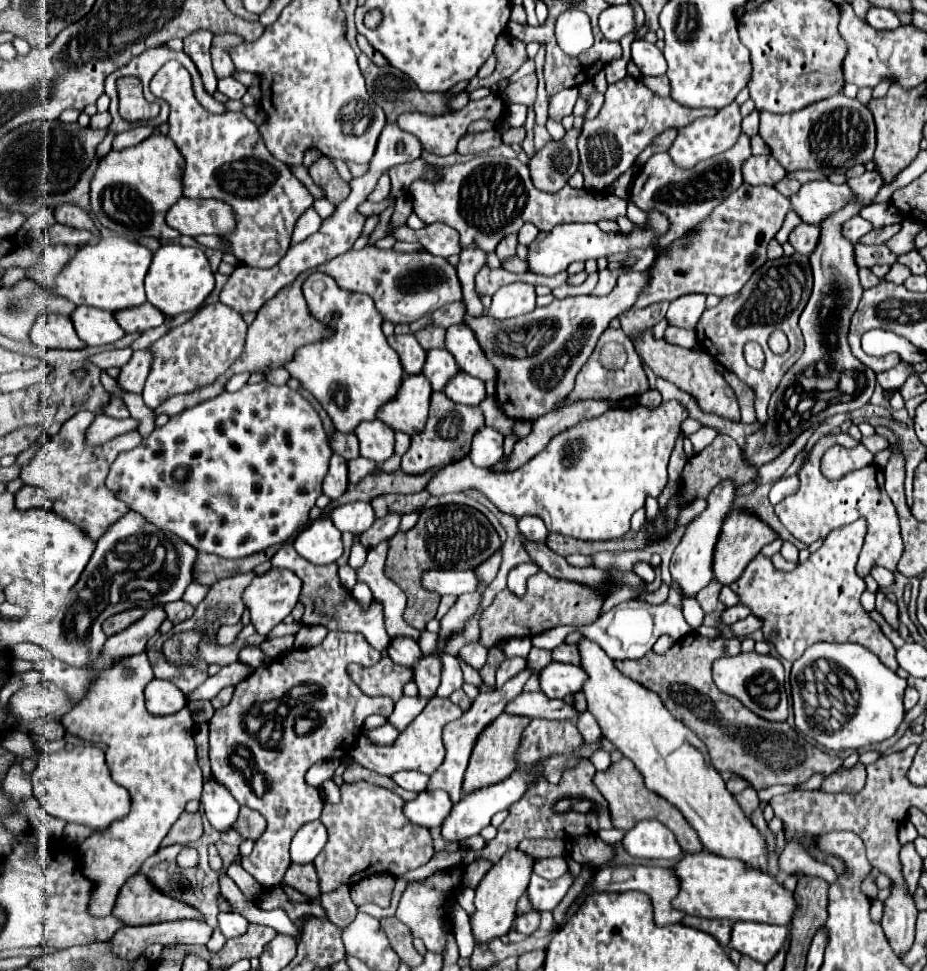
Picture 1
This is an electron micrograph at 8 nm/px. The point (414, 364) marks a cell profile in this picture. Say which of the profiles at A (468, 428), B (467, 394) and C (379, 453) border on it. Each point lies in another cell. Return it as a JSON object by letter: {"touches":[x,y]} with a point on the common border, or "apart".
{"A":"apart","B":"apart","C":"apart"}

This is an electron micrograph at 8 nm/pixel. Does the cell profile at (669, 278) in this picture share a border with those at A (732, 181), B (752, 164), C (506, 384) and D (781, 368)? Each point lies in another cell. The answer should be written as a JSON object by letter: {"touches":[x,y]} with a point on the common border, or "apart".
{"A":{"touches":[719,204]},"B":{"touches":[758,185]},"C":{"touches":[644,287]},"D":{"touches":[745,282]}}

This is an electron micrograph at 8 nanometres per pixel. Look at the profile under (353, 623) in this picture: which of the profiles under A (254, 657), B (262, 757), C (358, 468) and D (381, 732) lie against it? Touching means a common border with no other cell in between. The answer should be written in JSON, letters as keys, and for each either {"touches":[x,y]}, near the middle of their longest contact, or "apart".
{"A":"apart","B":{"touches":[361,633]},"C":"apart","D":"apart"}

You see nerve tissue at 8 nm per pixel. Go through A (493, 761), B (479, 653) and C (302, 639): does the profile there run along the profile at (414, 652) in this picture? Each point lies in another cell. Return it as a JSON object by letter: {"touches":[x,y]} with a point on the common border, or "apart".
{"A":"apart","B":"apart","C":"apart"}

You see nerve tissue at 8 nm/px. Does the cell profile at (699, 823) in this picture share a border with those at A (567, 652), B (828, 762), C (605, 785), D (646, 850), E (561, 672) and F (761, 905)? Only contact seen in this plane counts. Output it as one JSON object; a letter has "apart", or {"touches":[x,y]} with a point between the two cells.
{"A":{"touches":[580,654]},"B":{"touches":[670,713]},"C":{"touches":[666,800]},"D":"apart","E":{"touches":[586,674]},"F":{"touches":[732,857]}}

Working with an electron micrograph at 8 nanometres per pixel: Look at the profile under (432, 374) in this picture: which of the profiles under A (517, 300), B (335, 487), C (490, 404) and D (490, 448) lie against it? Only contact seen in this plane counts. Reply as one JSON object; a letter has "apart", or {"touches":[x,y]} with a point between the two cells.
{"A":"apart","B":"apart","C":"apart","D":"apart"}

